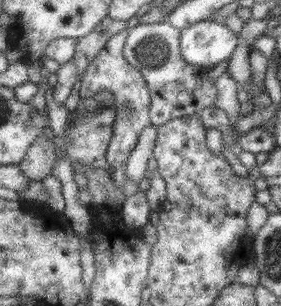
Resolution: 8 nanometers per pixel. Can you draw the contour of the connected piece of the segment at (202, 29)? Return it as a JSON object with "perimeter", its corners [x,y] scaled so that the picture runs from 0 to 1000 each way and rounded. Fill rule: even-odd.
{"perimeter":[[[708,65],[637,98],[641,176],[662,209],[747,229],[819,190],[847,124],[779,65]]]}

